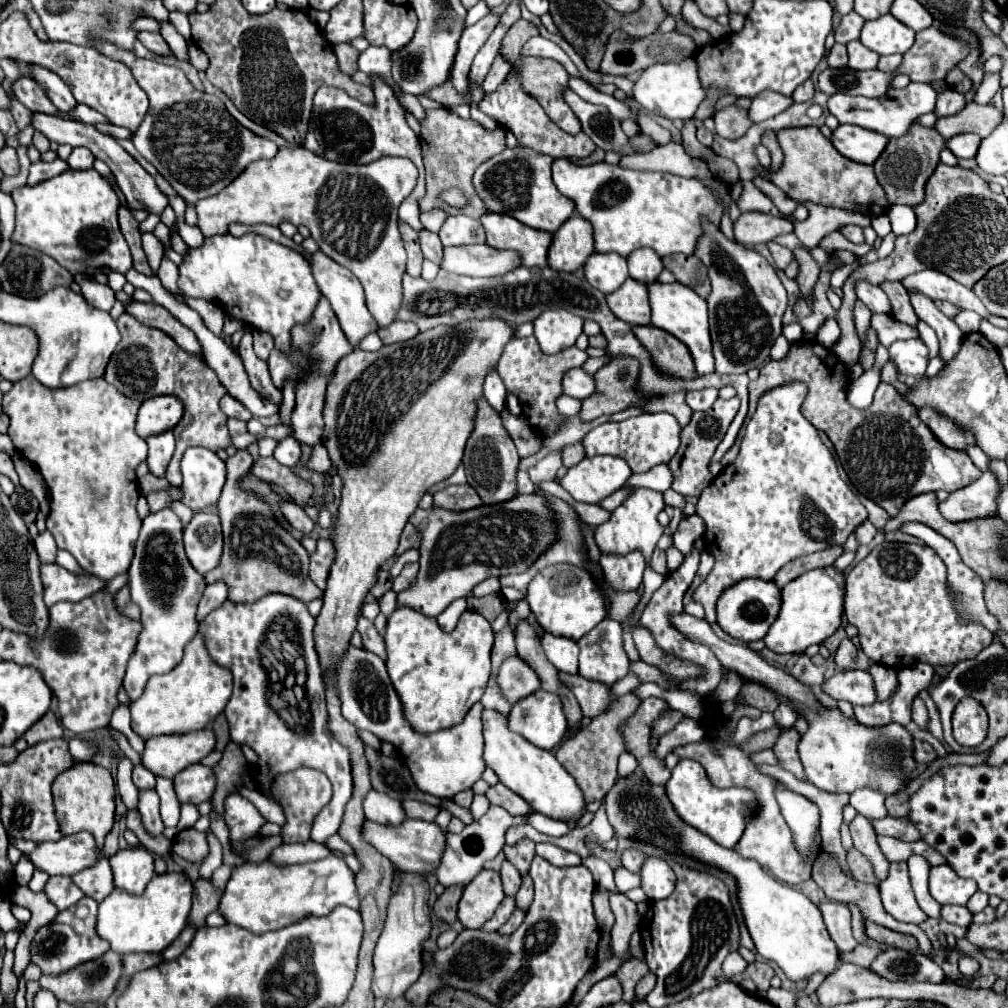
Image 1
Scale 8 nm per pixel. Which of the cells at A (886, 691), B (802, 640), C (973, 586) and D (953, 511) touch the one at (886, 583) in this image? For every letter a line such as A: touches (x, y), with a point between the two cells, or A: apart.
A: touches (885, 665)
B: touches (844, 594)
C: touches (946, 575)
D: apart

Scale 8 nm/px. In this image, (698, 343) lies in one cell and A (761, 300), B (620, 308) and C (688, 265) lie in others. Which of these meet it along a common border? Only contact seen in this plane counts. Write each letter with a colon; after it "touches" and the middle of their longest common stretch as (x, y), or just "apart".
A: touches (710, 335)
B: touches (649, 303)
C: touches (691, 289)

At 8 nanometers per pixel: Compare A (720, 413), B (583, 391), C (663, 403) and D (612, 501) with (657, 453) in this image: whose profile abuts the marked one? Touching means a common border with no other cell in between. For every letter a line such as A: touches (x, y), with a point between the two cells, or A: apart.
A: touches (679, 444)
B: apart
C: touches (668, 413)
D: apart

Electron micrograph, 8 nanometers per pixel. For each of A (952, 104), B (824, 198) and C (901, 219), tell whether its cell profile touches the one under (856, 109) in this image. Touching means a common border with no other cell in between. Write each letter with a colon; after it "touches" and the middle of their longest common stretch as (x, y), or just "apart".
A: touches (935, 103)
B: apart
C: apart

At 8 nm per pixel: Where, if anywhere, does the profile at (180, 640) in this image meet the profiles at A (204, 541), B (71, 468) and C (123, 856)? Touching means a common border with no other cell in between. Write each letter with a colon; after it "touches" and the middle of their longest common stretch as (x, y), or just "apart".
A: touches (187, 555)
B: touches (132, 557)
C: apart

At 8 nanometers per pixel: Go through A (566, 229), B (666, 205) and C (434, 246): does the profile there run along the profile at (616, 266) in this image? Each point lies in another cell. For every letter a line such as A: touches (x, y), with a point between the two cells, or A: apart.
A: touches (586, 259)
B: touches (610, 251)
C: apart

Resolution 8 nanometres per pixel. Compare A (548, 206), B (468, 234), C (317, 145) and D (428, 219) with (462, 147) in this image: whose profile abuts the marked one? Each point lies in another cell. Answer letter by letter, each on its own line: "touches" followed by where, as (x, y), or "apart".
A: touches (474, 173)
B: touches (464, 214)
C: touches (425, 173)
D: touches (436, 207)

